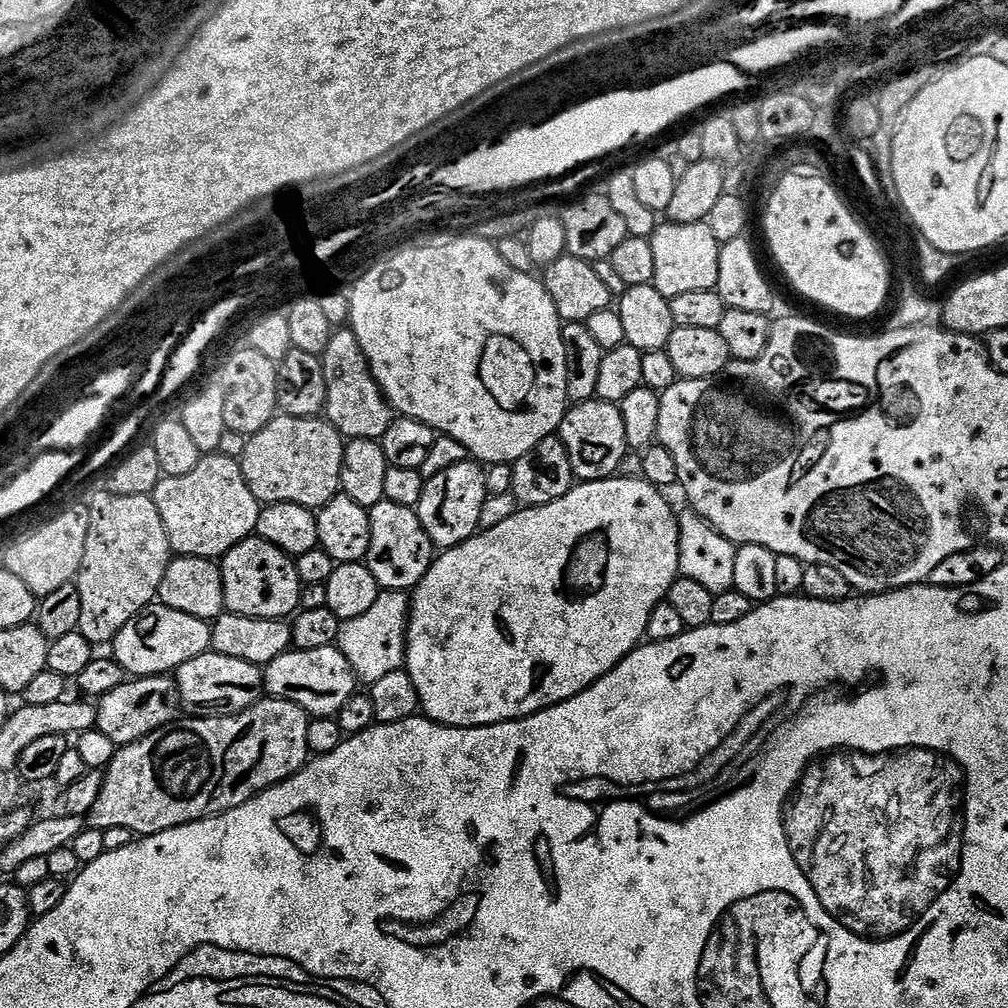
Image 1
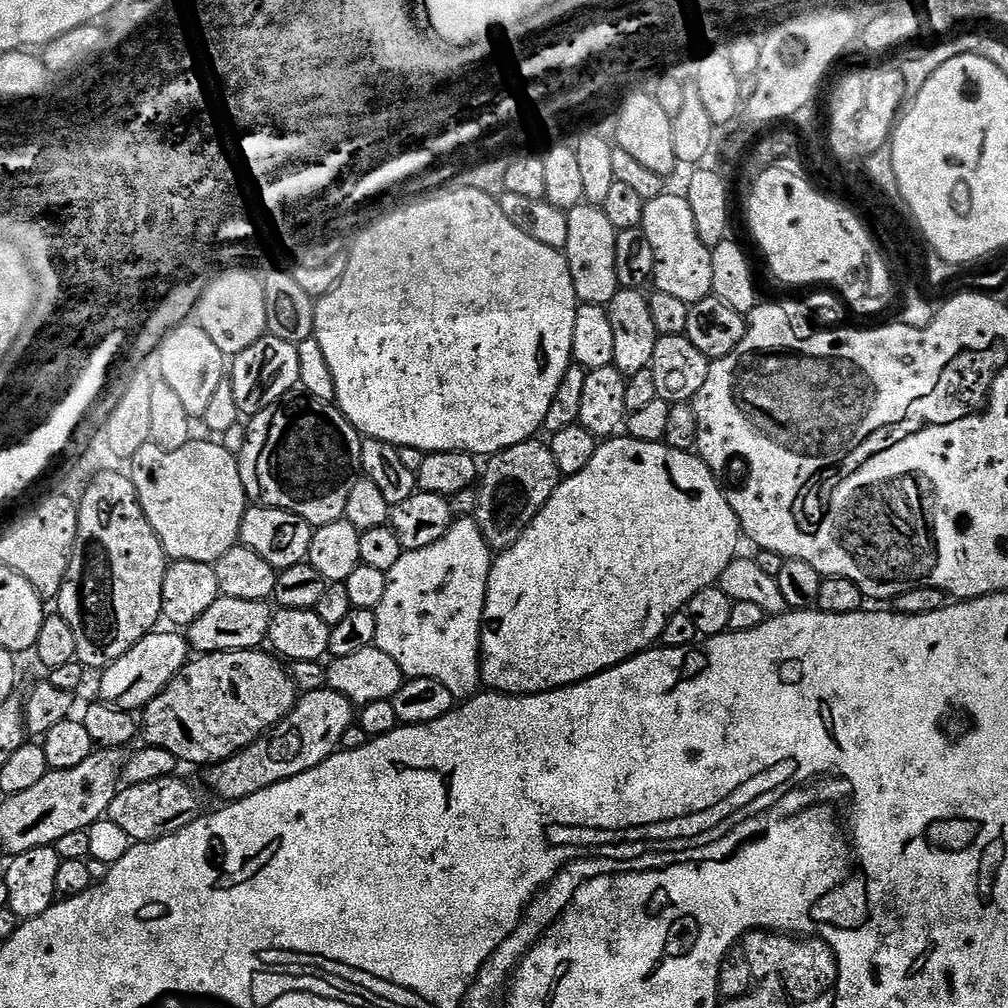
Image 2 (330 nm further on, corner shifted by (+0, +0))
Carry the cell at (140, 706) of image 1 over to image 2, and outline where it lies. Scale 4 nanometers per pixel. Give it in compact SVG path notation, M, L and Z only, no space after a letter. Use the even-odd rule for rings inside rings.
M271 651L200 654L189 659L183 673L175 676L167 687L144 707L142 740L144 736L145 745L168 750L185 765L188 763L215 766L222 760L230 759L235 752L241 752L255 740L259 740L264 733L271 732L290 715L297 699L298 689L295 681L292 680L291 671Z

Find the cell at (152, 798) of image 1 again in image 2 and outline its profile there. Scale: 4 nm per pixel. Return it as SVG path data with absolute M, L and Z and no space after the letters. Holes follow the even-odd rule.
M333 688L305 692L296 701L290 715L271 732L259 740L235 752L228 760L222 760L211 769L208 784L221 796L221 801L241 800L258 790L266 790L286 778L294 778L314 766L340 748L342 734L354 724L354 705Z

